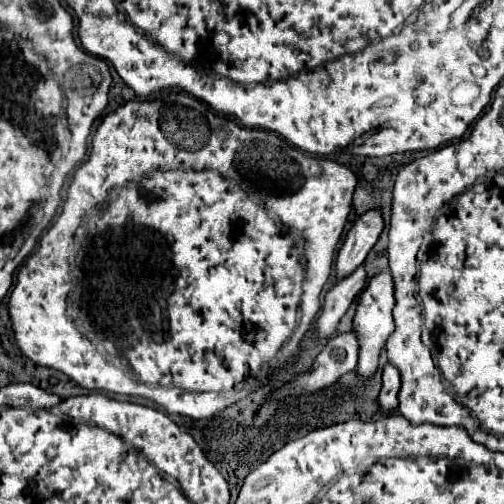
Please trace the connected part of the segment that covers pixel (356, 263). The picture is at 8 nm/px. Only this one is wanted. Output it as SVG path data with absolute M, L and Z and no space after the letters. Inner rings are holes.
M378 211L364 213L354 227L348 231L348 237L338 251L336 259L336 281L344 279L346 275L354 273L356 267L360 267L368 255L368 251L374 247L382 233L382 215Z

